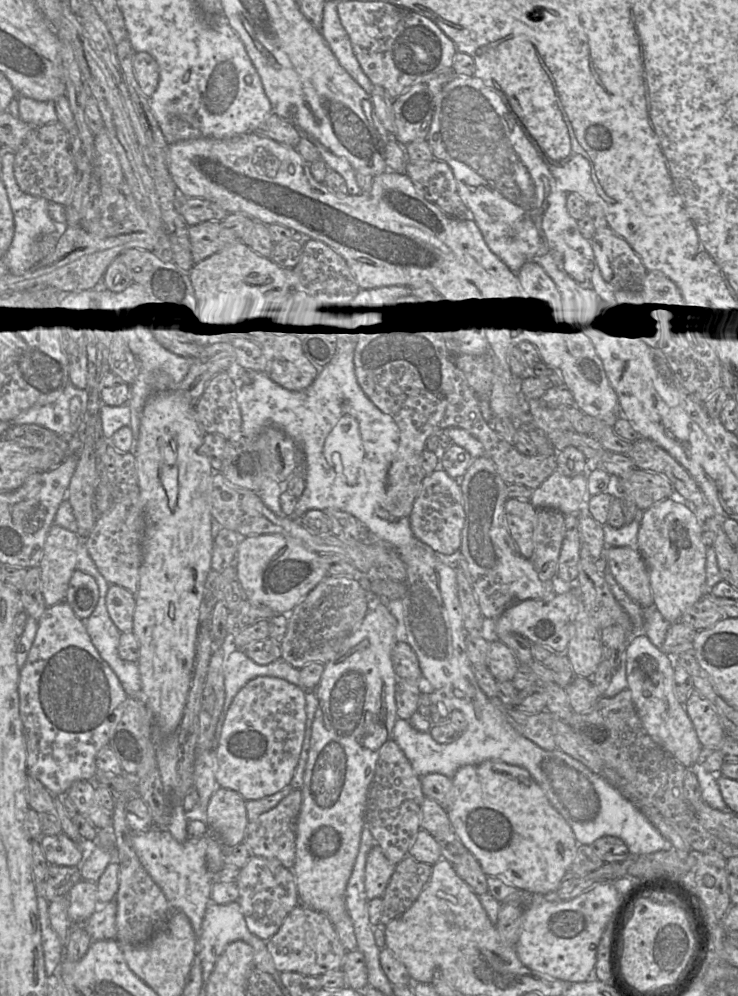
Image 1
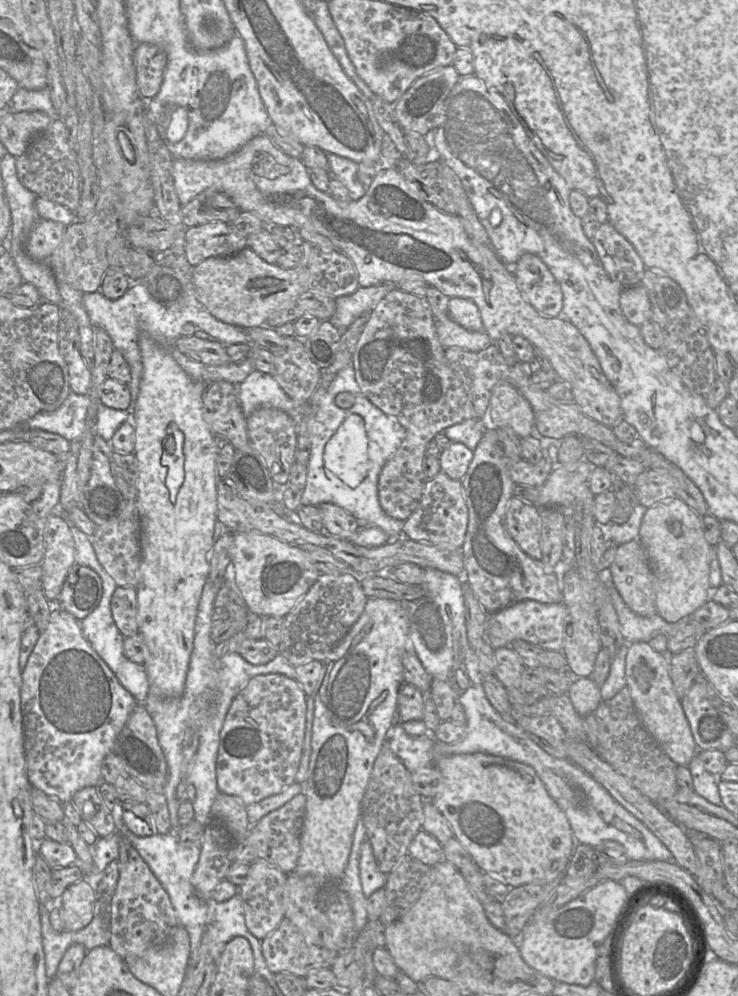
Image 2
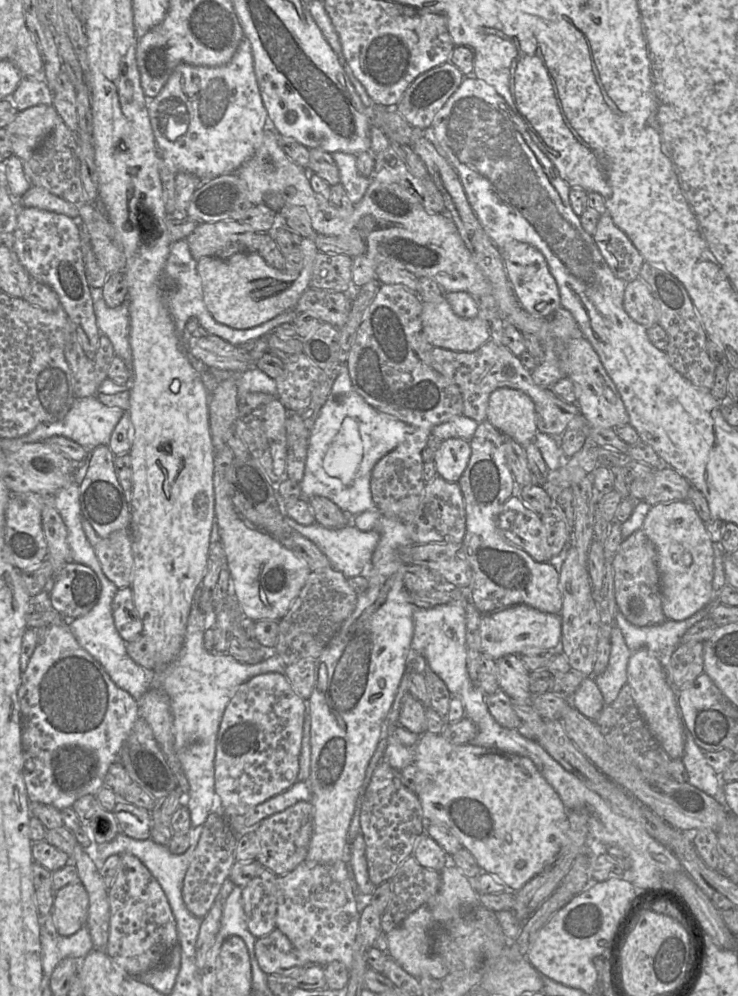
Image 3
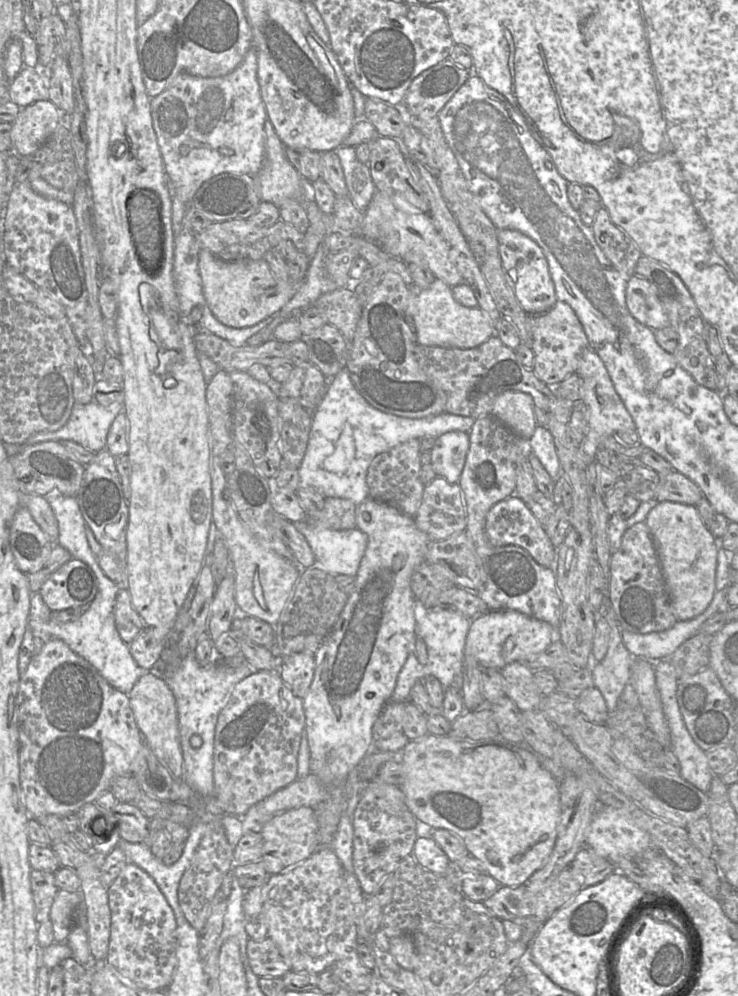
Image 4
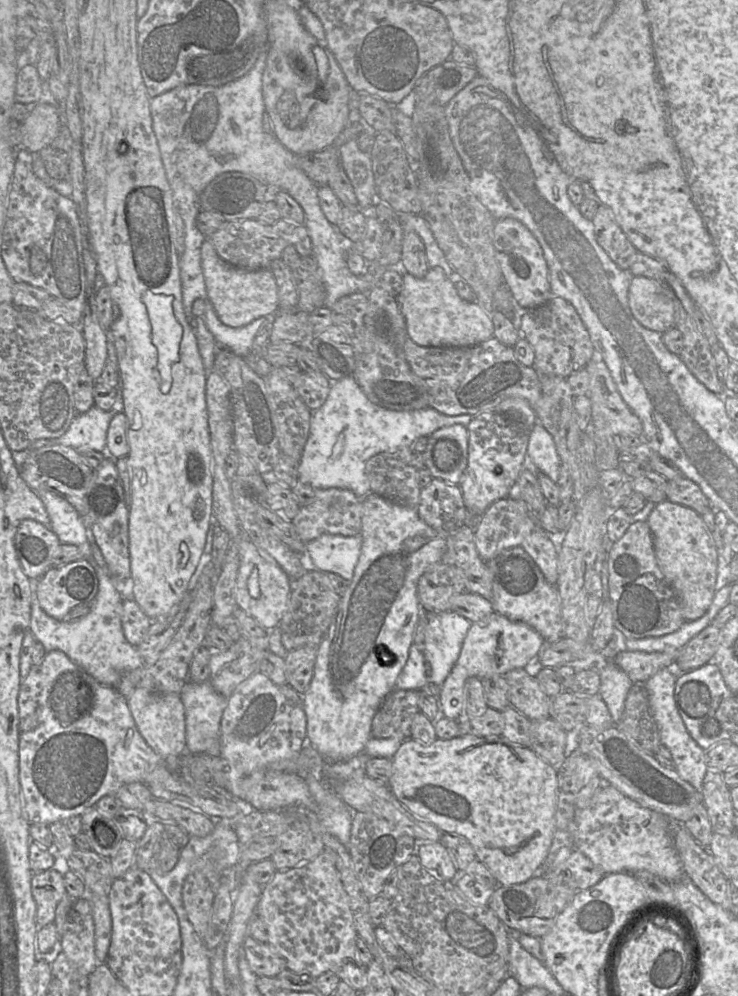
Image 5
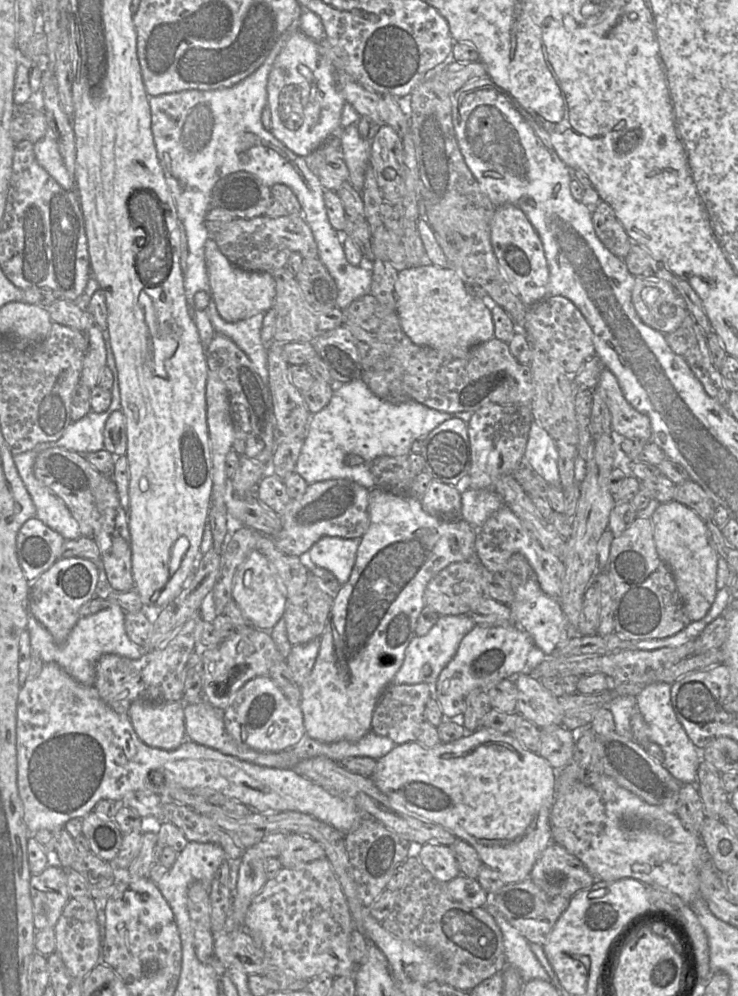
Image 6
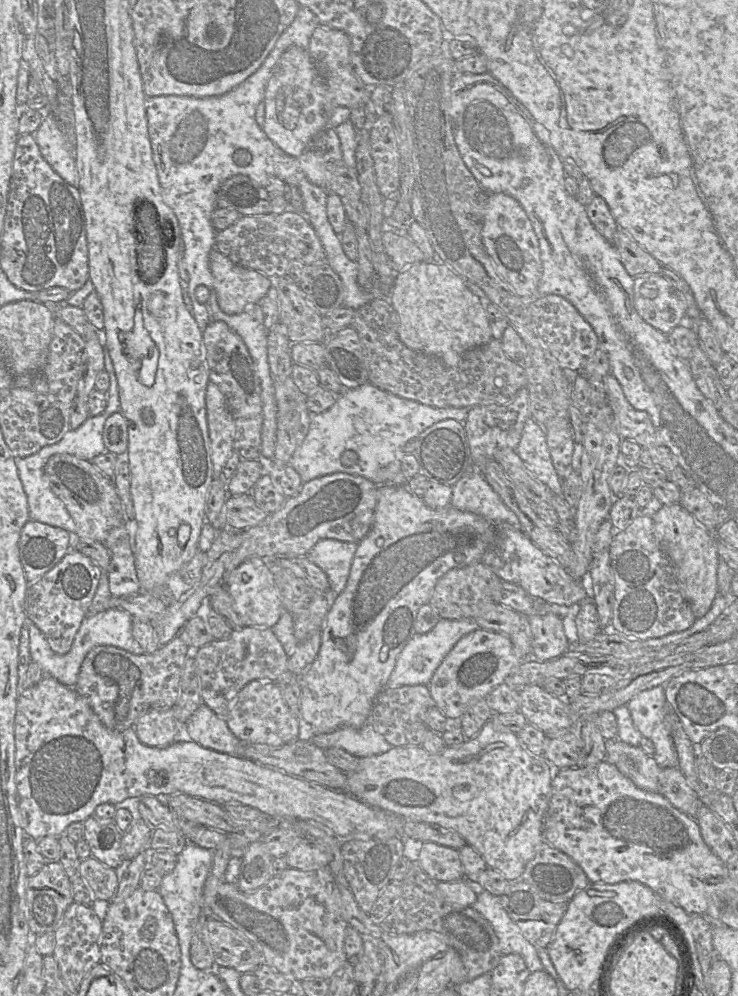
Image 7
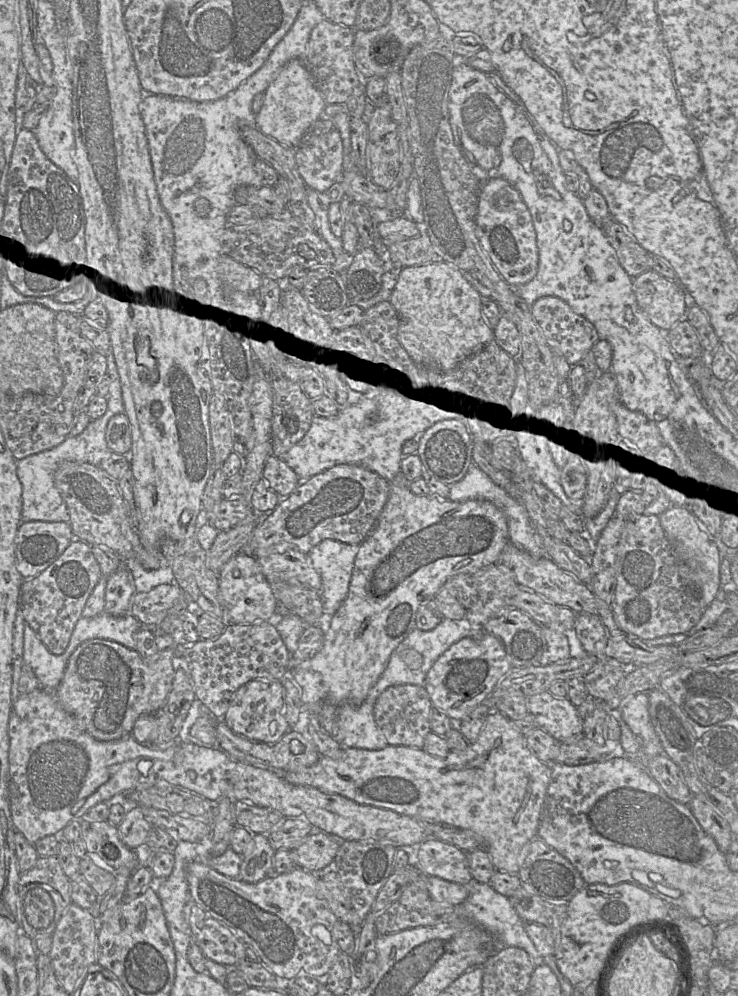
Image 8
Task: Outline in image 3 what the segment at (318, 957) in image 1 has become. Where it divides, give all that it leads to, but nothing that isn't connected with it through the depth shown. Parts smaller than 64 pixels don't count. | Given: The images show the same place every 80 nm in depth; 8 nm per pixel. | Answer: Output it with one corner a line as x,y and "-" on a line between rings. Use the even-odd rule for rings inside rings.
277,928
256,939
254,951
260,968
267,975
278,974
293,978
306,965
315,965
302,963
291,941

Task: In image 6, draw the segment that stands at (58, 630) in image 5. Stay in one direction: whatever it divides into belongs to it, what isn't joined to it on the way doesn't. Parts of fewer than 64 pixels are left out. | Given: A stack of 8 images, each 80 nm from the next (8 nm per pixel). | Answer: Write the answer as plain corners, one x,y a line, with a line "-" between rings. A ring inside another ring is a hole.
111,605
94,614
80,617
70,632
67,641
63,645
57,645
49,631
40,622
38,622
35,617
29,614
28,609
28,623
26,630
30,635
32,654
37,655
43,663
54,662
58,664
77,682
84,685
93,685
95,681
95,666
101,655
109,653
130,659
137,659
144,653
144,649
131,641
126,633
124,626
125,614
126,612
120,606

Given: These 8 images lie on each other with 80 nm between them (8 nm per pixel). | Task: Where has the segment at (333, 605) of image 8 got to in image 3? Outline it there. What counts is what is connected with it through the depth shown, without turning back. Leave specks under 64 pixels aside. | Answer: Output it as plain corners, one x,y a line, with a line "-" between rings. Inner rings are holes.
284,515
284,521
295,532
313,542
329,559
331,566
342,572
346,578
361,575
366,565
371,562
373,552
379,542
380,535
376,530
360,531
353,524
342,529
328,529
318,523
304,526

